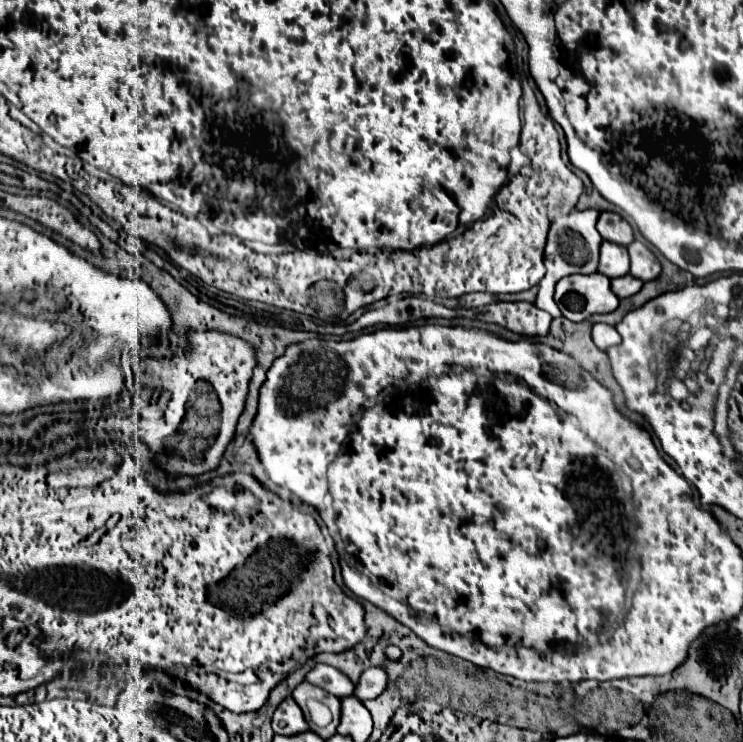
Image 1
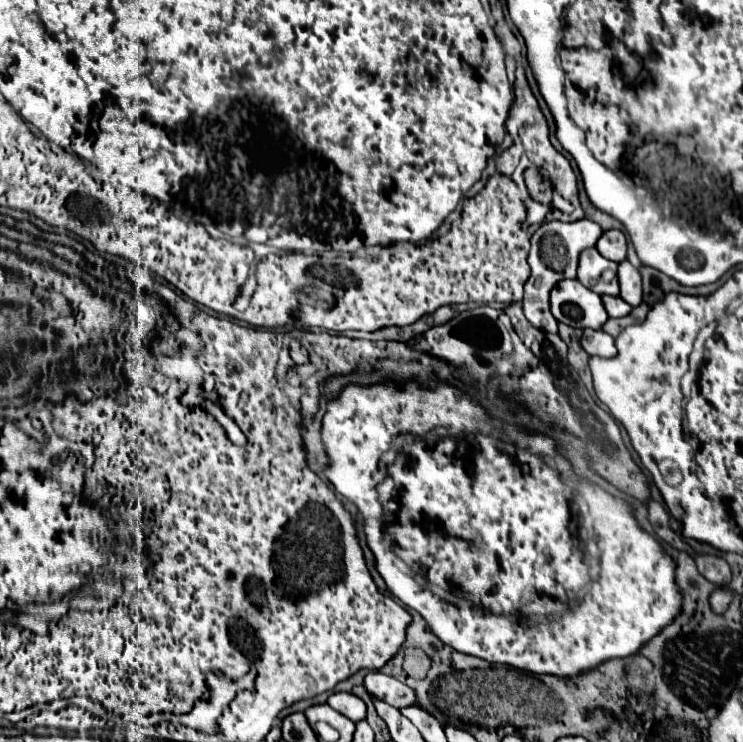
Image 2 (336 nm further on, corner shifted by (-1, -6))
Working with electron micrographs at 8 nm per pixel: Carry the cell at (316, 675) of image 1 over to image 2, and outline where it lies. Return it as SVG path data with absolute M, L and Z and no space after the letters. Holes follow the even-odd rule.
M333 693L327 703L329 703L335 711L339 711L341 715L349 717L353 723L363 721L365 715L367 715L365 703L363 703L357 695L351 695L351 693Z

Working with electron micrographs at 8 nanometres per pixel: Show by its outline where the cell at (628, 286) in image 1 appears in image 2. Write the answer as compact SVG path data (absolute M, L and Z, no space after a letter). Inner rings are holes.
M603 295L601 301L603 301L603 307L605 307L605 311L607 311L609 317L625 317L625 315L629 315L629 311L631 311L631 305L625 303L621 297Z

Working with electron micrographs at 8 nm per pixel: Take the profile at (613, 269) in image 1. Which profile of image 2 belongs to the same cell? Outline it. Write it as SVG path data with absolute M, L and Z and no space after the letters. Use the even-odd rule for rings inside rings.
M585 249L581 253L579 259L579 267L577 267L577 279L591 291L595 291L597 295L619 295L619 283L617 279L613 279L611 283L603 283L599 281L599 275L603 271L617 271L617 263L607 261L605 257L599 255L599 251L593 249Z

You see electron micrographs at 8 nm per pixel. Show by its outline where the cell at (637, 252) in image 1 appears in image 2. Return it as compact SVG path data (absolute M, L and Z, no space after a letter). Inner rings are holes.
M621 261L619 263L619 287L621 287L621 299L625 299L629 305L637 307L641 303L641 275L639 271L629 263Z

